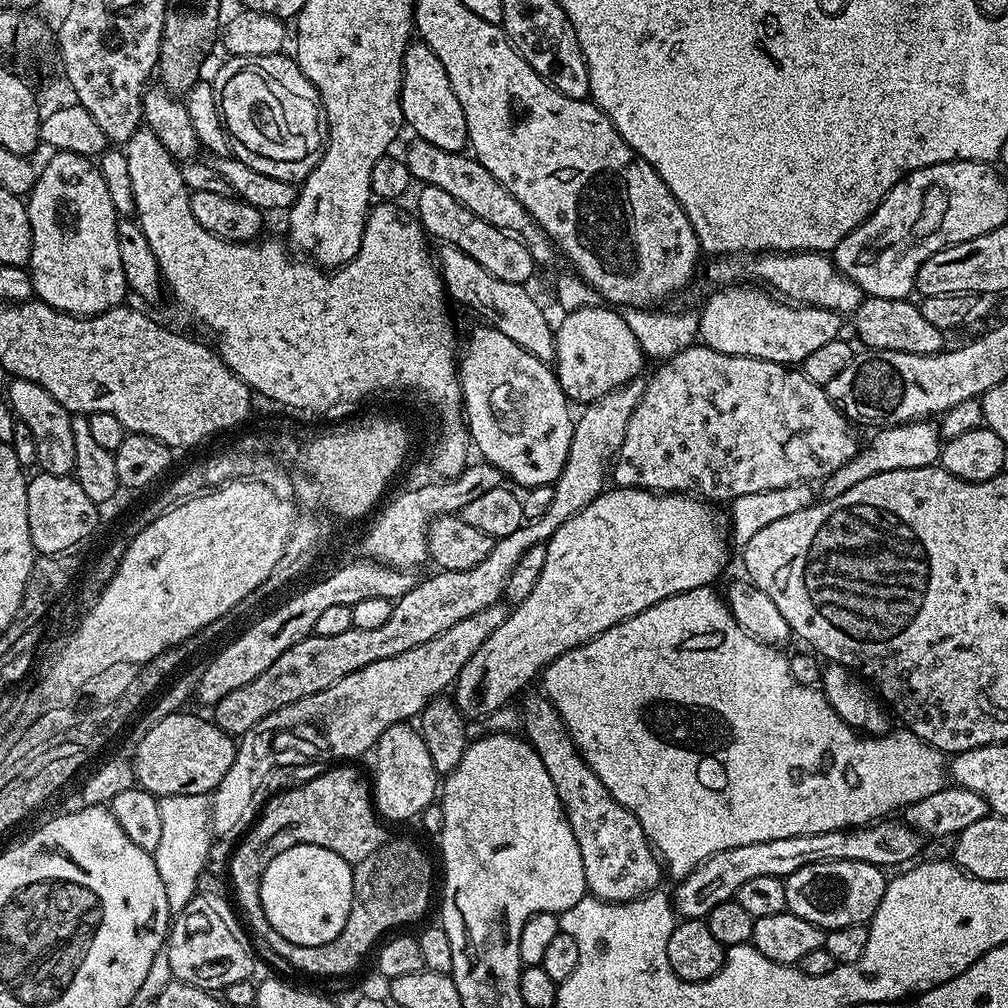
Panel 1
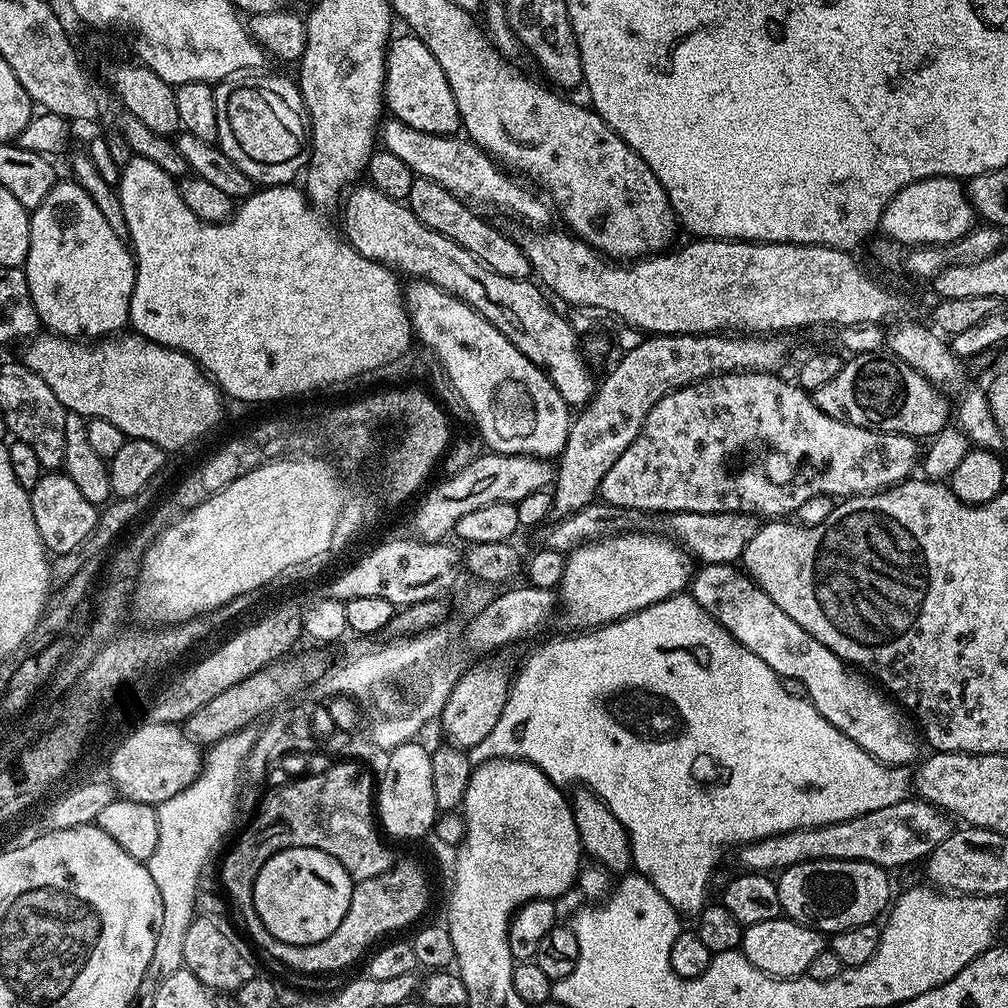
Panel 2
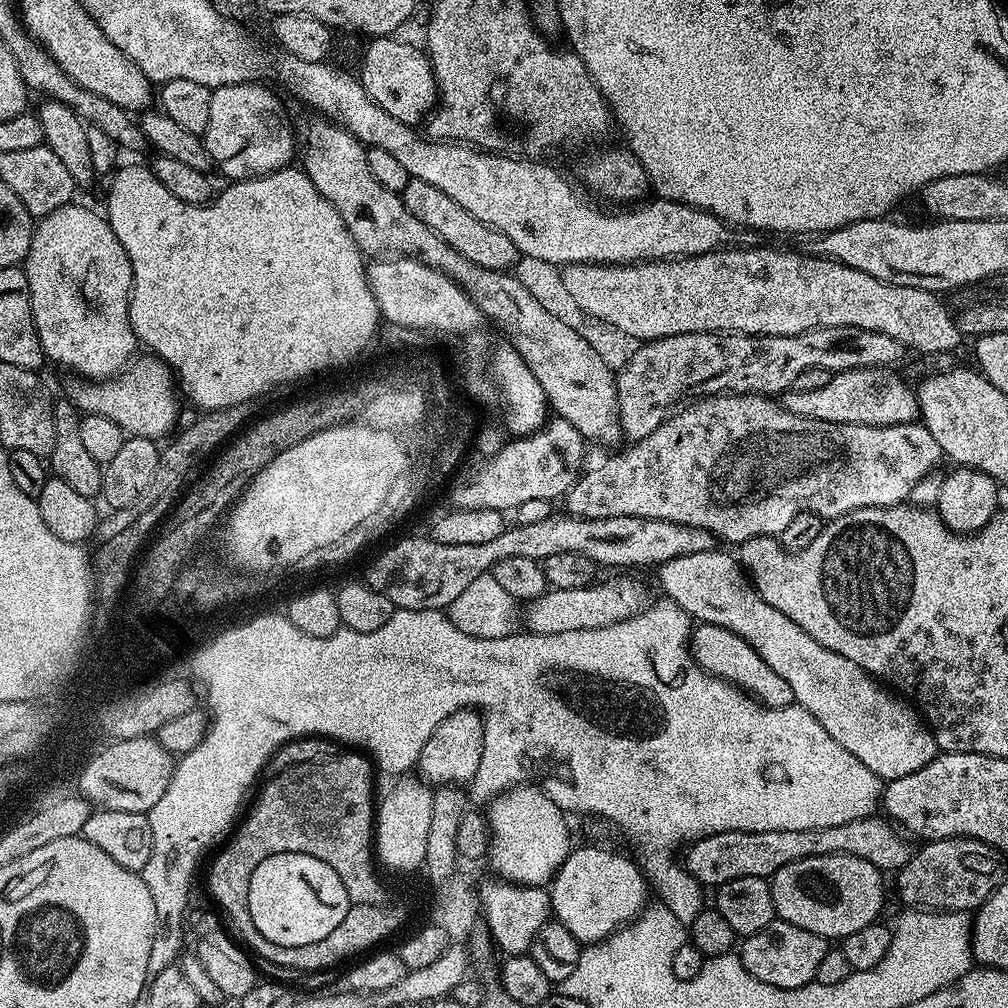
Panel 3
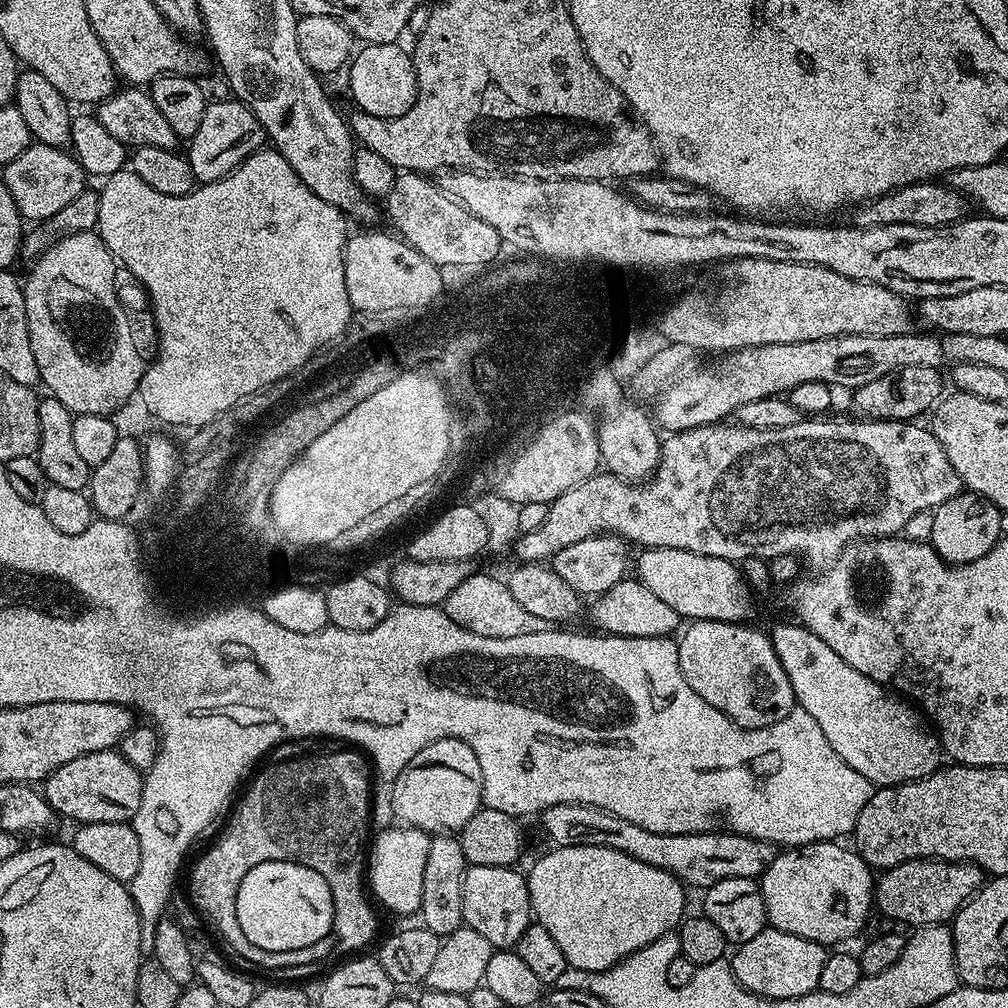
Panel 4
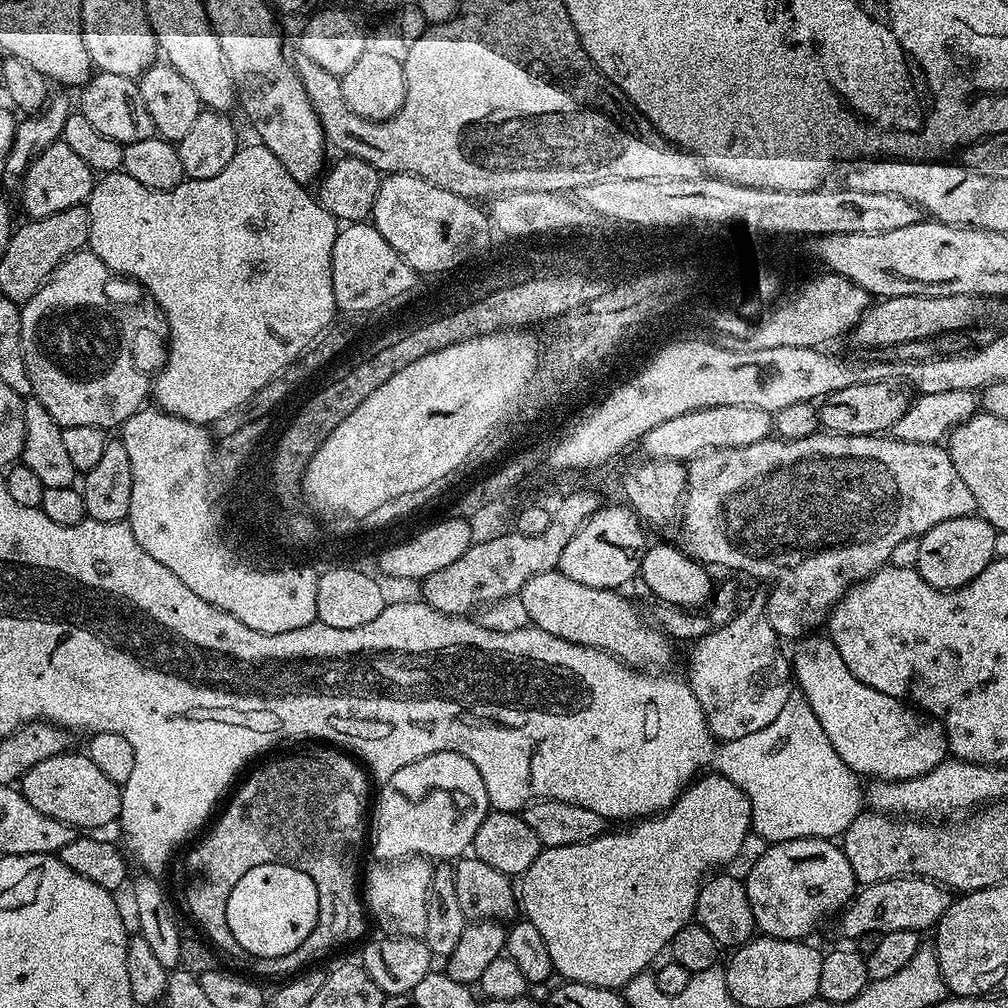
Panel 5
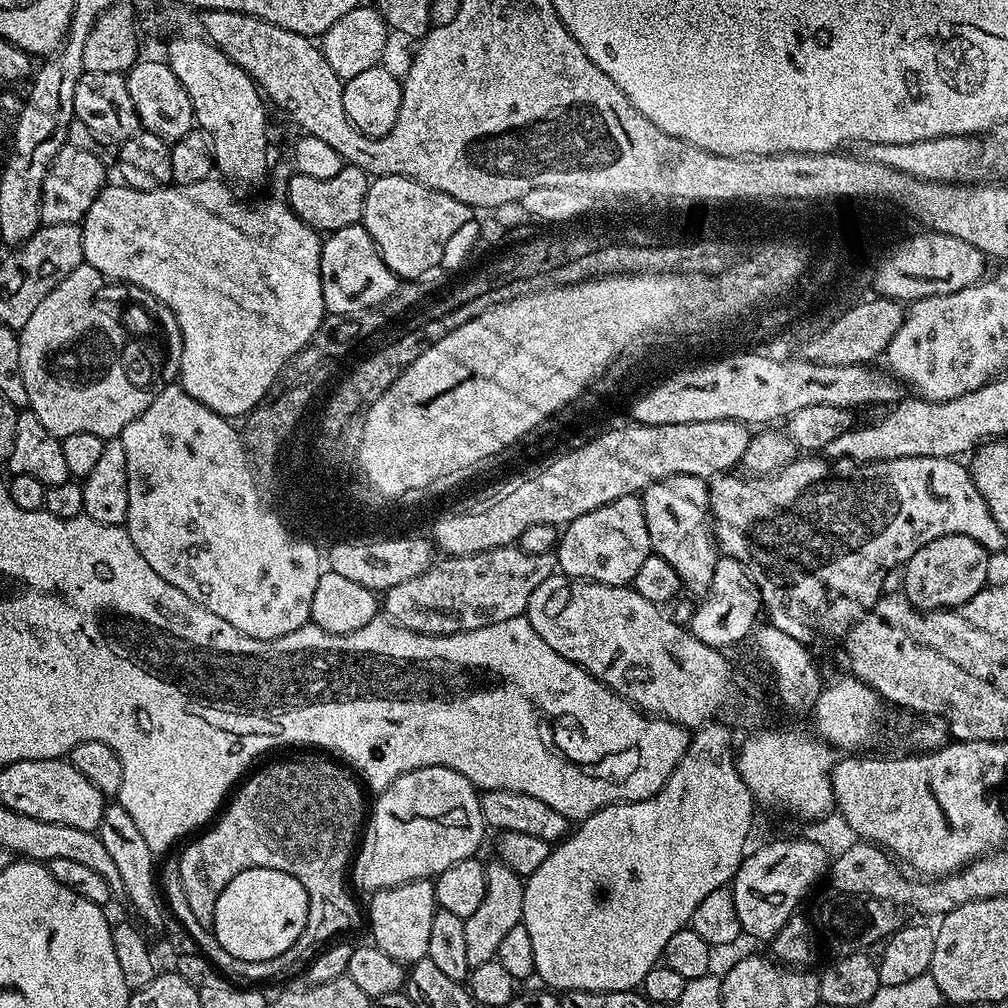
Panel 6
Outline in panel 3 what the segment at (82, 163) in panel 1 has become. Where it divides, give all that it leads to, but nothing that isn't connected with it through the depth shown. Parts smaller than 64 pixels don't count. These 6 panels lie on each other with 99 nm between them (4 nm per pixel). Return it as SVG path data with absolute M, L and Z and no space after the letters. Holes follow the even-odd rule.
M79 202L62 205L48 216L39 217L38 223L32 229L32 241L28 257L23 262L23 270L30 286L30 298L32 299L32 317L38 330L38 338L42 342L42 350L49 361L61 364L64 368L76 372L77 377L86 380L111 380L128 367L130 361L137 355L138 341L134 330L130 326L130 314L128 313L128 301L132 295L132 267L126 250L122 250L122 242L114 234L114 230L108 224L103 215L100 216L92 208L83 208Z

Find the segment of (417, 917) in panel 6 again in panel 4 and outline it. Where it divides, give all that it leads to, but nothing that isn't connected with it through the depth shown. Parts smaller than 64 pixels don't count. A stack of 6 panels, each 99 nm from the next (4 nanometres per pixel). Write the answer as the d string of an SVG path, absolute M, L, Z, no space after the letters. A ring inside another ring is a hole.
M395 826L375 833L366 856L366 880L370 892L381 909L389 908L400 916L419 913L422 902L422 873L426 870L426 854L430 854L432 836L421 828Z

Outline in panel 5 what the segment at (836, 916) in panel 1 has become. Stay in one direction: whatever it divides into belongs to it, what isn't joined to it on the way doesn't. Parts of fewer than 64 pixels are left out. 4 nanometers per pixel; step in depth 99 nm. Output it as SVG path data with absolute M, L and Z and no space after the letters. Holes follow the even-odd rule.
M807 836L787 840L781 844L769 843L768 848L752 864L744 880L746 894L750 898L750 910L754 910L754 922L763 935L783 940L804 940L827 916L835 917L851 902L858 891L854 870L846 858L843 847L828 838Z

